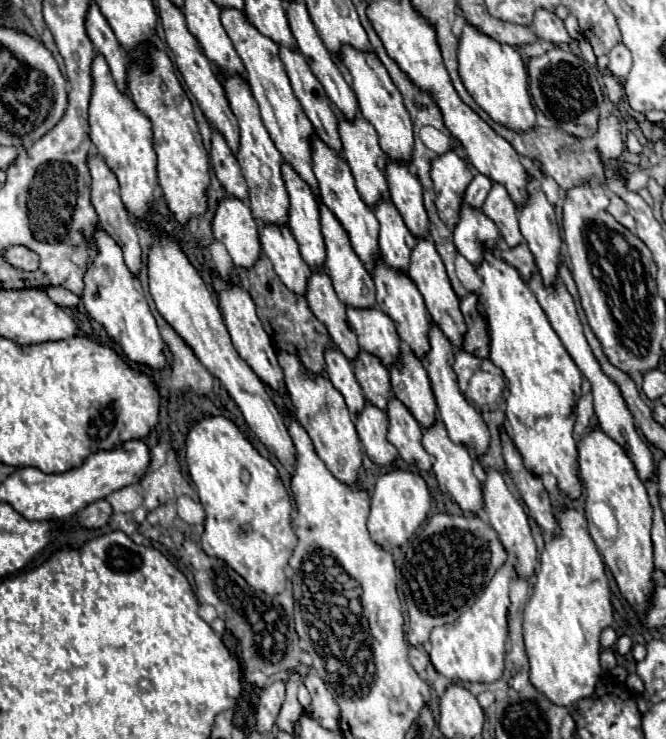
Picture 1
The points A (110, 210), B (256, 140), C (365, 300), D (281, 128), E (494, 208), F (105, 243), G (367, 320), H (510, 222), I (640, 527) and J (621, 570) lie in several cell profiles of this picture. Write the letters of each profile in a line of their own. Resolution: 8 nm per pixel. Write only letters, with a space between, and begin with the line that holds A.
A
B
C
D
E H
F
G
I J

